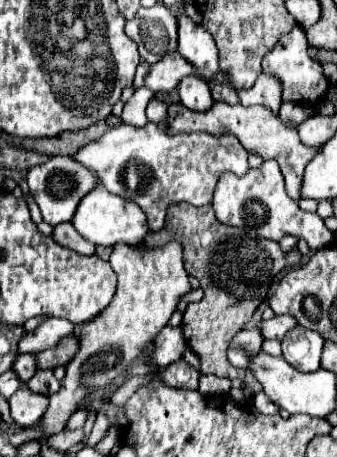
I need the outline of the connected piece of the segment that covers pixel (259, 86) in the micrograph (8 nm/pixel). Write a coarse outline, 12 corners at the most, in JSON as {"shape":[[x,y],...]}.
{"shape":[[261,74],[239,92],[243,106],[267,106],[277,116],[281,84]]}

